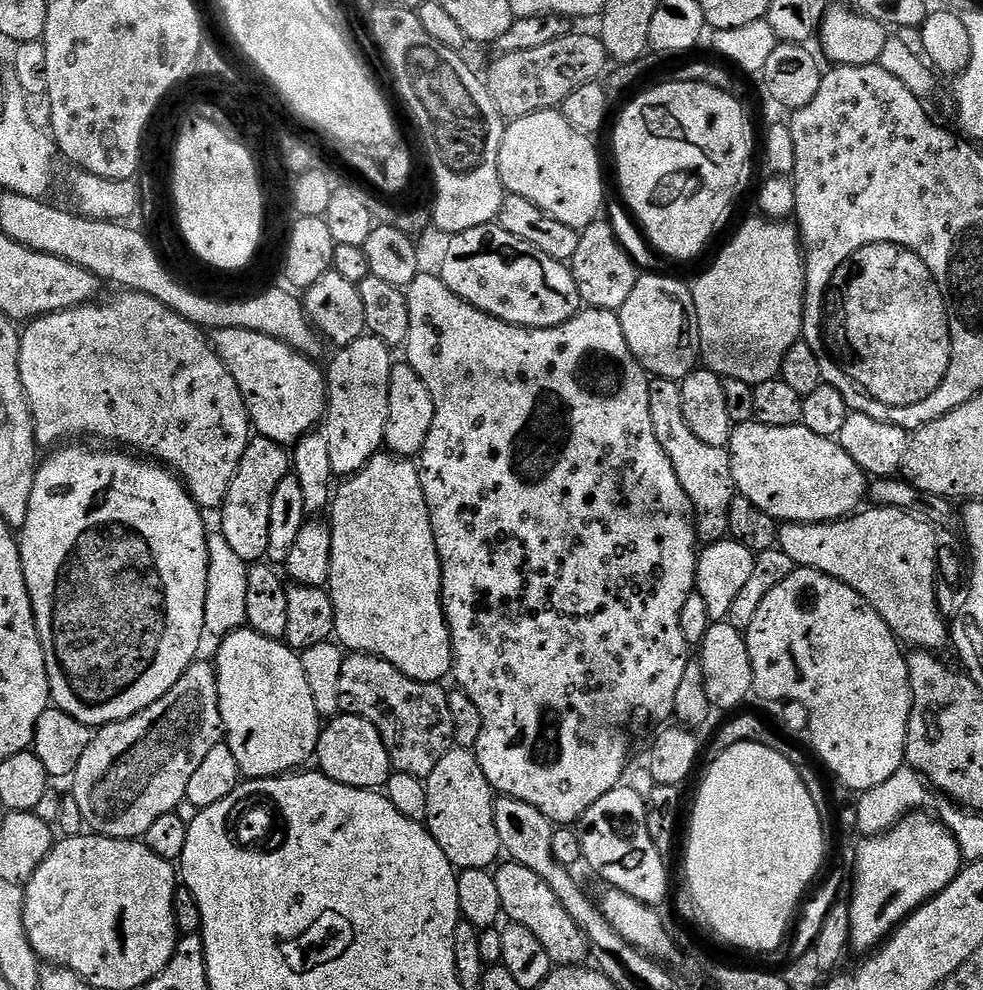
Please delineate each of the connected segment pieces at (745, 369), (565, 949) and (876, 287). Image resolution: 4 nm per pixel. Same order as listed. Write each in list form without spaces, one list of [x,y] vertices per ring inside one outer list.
[[[783,219],[748,220],[736,232],[736,237],[720,252],[720,257],[712,264],[709,272],[704,272],[697,278],[696,284],[691,285],[696,317],[698,318],[698,330],[700,331],[700,360],[703,367],[716,372],[724,380],[737,380],[753,386],[774,380],[779,377],[782,358],[790,346],[794,346],[802,339],[804,331],[804,249],[800,246],[800,233],[797,232],[795,223],[785,222]]]
[[[504,862],[495,869],[494,875],[498,882],[498,895],[502,898],[501,913],[508,916],[511,923],[526,926],[526,930],[530,930],[530,934],[534,934],[534,938],[542,942],[553,965],[580,966],[589,959],[586,938],[578,930],[578,926],[574,926],[558,898],[551,892],[550,886],[546,886],[546,882],[542,882],[542,878],[534,874],[534,870],[526,870],[526,866],[515,862]]]
[[[890,242],[862,246],[862,250],[855,252],[834,274],[832,287],[828,289],[824,339],[827,351],[834,357],[836,363],[844,368],[846,374],[850,374],[850,378],[865,392],[878,398],[878,402],[886,402],[886,406],[914,406],[914,402],[922,402],[926,398],[930,398],[930,394],[934,394],[934,390],[938,390],[938,386],[942,386],[942,378],[946,378],[946,370],[950,370],[952,335],[948,321],[948,307],[942,298],[942,290],[938,290],[938,282],[934,282],[934,274],[930,274],[926,262],[922,262],[922,258],[918,258],[918,254],[914,254],[909,248],[903,248]]]

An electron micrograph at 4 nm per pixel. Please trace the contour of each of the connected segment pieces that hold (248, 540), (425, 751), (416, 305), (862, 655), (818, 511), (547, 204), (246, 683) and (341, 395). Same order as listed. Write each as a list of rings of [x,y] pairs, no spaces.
[[[259,434],[253,435],[246,446],[246,454],[242,454],[242,462],[238,462],[238,470],[230,482],[230,490],[226,490],[226,498],[218,509],[220,526],[218,532],[225,536],[231,549],[249,566],[263,561],[268,555],[270,546],[270,502],[274,502],[274,490],[278,490],[278,482],[290,474],[290,452],[287,447]]]
[[[348,652],[342,662],[342,674],[338,674],[338,706],[343,715],[366,718],[366,722],[370,722],[374,730],[378,730],[386,746],[386,754],[390,754],[393,772],[410,774],[427,781],[428,776],[434,774],[434,766],[438,766],[449,748],[453,747],[454,718],[450,718],[448,692],[442,689],[440,684],[427,684],[406,678],[406,674],[377,656],[365,652]]]
[[[421,271],[420,275],[410,282],[406,290],[410,306],[410,334],[406,345],[406,362],[426,382],[426,390],[430,390],[430,398],[434,398],[434,423],[430,426],[430,434],[426,434],[426,446],[420,451],[418,467],[422,490],[426,494],[426,506],[430,510],[430,522],[434,530],[434,542],[438,546],[438,558],[442,570],[442,586],[440,601],[444,607],[444,617],[452,639],[452,670],[456,676],[459,691],[466,693],[470,702],[478,706],[478,714],[482,714],[482,734],[478,734],[478,742],[474,749],[478,758],[478,766],[482,766],[482,774],[490,782],[493,793],[510,799],[520,799],[540,810],[548,820],[556,826],[572,826],[584,815],[587,808],[594,805],[611,788],[625,779],[630,767],[628,755],[632,752],[632,728],[644,728],[651,720],[664,720],[672,716],[674,697],[678,694],[678,685],[682,682],[682,674],[686,671],[690,659],[690,645],[682,638],[682,605],[696,587],[696,557],[698,541],[696,539],[696,515],[692,509],[690,498],[686,498],[686,490],[682,490],[682,482],[678,482],[678,474],[674,474],[674,466],[670,466],[670,458],[666,458],[666,450],[658,446],[658,438],[654,434],[654,422],[650,422],[650,390],[649,373],[645,372],[634,358],[630,346],[626,346],[626,334],[622,334],[622,322],[619,315],[601,308],[585,307],[576,313],[574,318],[562,322],[553,328],[519,328],[516,324],[507,324],[458,298],[454,290],[450,290],[439,278],[439,275]]]
[[[797,568],[790,574],[790,578],[786,578],[786,582],[774,586],[774,590],[770,590],[770,594],[766,594],[758,614],[754,614],[754,622],[750,622],[746,639],[750,650],[753,693],[757,697],[760,695],[764,700],[778,700],[777,702],[793,700],[806,706],[806,710],[809,711],[809,726],[806,732],[808,736],[812,735],[813,749],[811,748],[811,751],[813,753],[816,751],[820,755],[821,761],[819,760],[819,763],[825,769],[828,767],[853,794],[874,790],[874,786],[882,786],[882,782],[886,782],[886,778],[891,778],[900,768],[905,767],[906,734],[912,713],[908,657],[900,641],[890,630],[890,626],[886,626],[886,622],[882,622],[878,610],[874,610],[874,606],[870,606],[870,602],[866,602],[866,598],[862,598],[862,594],[850,590],[850,586],[846,586],[813,568]]]
[[[799,423],[794,426],[766,426],[765,424],[737,424],[727,447],[730,466],[739,495],[750,498],[758,510],[766,510],[778,522],[789,524],[827,524],[829,520],[843,520],[865,503],[870,480],[858,462],[842,450],[833,438],[822,438],[814,430],[806,430]]]
[[[556,110],[511,121],[504,129],[498,154],[498,170],[505,189],[513,196],[534,202],[534,206],[550,214],[550,218],[566,222],[566,226],[577,230],[588,228],[595,220],[601,219],[603,212],[600,211],[604,208],[604,176],[600,173],[600,156],[592,143],[589,137],[578,134],[578,130],[574,130],[574,126],[570,126],[564,115]]]
[[[247,626],[240,627],[234,632],[229,633],[219,641],[220,649],[216,652],[214,667],[216,670],[216,681],[218,682],[218,702],[220,703],[220,722],[223,731],[226,733],[226,742],[230,750],[234,750],[234,759],[240,767],[241,777],[250,780],[261,780],[267,776],[282,776],[293,770],[300,770],[305,767],[307,760],[311,761],[316,754],[318,738],[322,727],[322,718],[318,714],[318,706],[314,706],[314,694],[310,694],[310,682],[306,682],[306,670],[302,670],[302,662],[299,655],[289,648],[283,639],[271,640],[263,637],[254,629]]]
[[[367,334],[337,352],[340,353],[326,364],[328,411],[322,433],[330,446],[330,466],[337,477],[347,478],[363,470],[384,448],[394,352]]]

